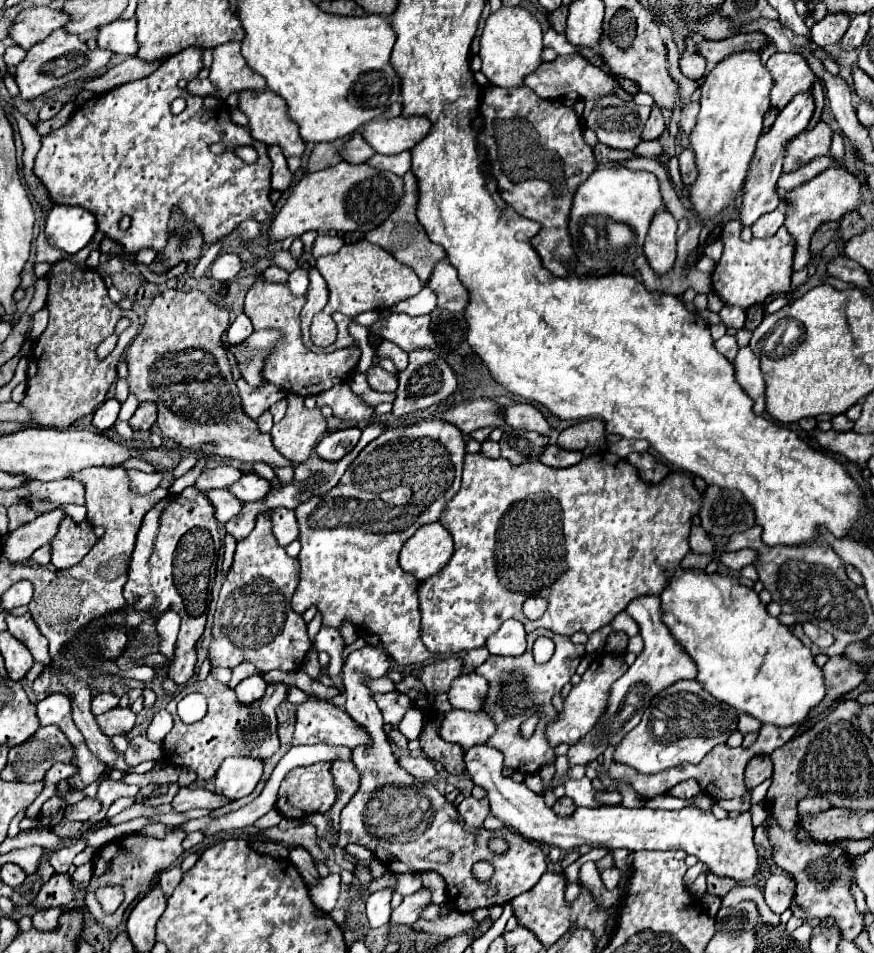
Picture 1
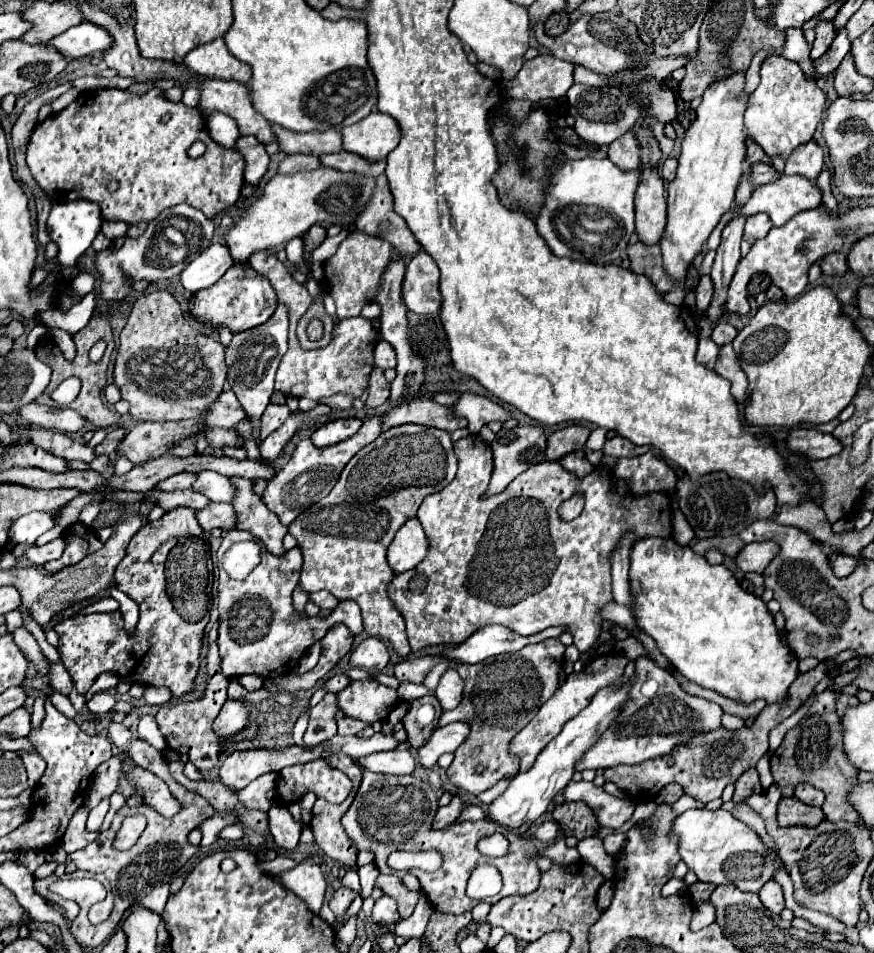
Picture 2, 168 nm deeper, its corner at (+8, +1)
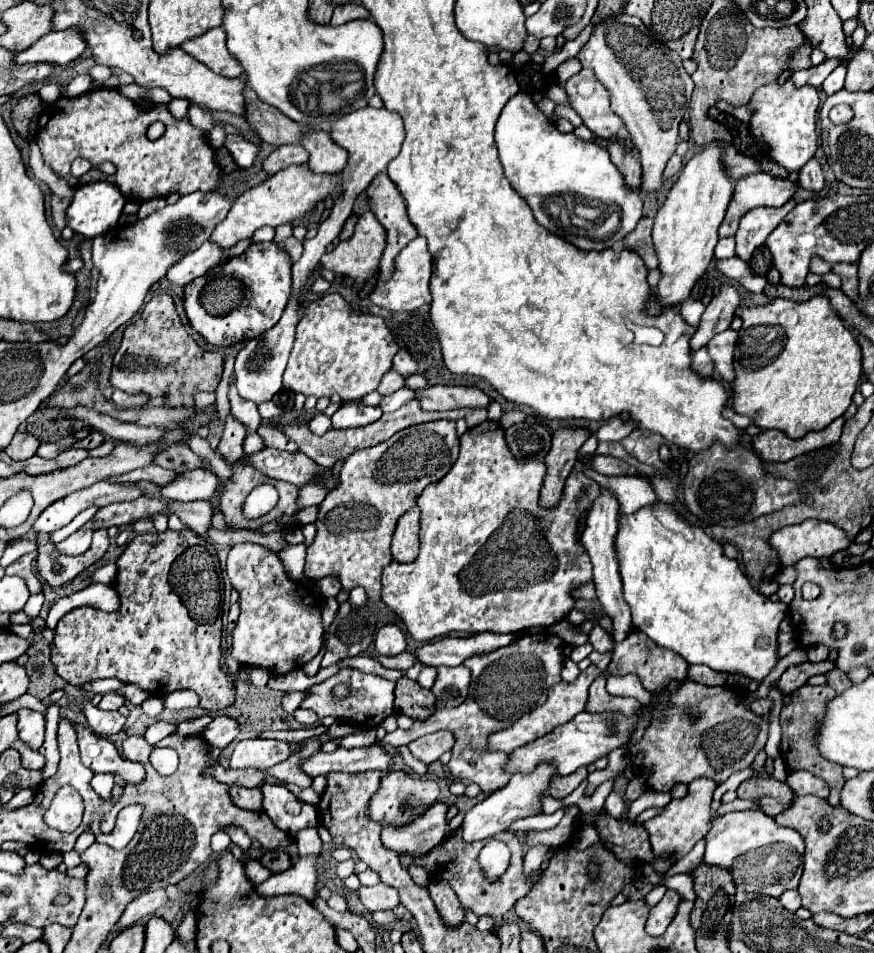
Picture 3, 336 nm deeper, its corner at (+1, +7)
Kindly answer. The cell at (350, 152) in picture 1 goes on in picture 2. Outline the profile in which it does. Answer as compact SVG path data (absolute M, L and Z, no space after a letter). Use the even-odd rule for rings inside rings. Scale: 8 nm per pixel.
M272 125L280 151L284 153L306 153L306 155L326 155L326 153L340 153L342 147L342 135L336 129L328 129L322 133L294 133L280 125Z

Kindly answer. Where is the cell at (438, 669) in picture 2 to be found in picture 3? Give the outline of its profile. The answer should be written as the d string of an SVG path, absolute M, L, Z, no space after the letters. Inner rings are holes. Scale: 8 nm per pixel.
M423 666L418 675L417 682L421 687L431 689L433 683L435 682L436 676L437 676L436 667Z

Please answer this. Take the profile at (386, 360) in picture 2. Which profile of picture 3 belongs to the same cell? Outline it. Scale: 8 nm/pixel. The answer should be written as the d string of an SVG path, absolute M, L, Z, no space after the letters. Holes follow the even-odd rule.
M399 349L399 353L393 359L393 367L403 377L409 377L409 375L415 375L417 373L417 361L405 349Z

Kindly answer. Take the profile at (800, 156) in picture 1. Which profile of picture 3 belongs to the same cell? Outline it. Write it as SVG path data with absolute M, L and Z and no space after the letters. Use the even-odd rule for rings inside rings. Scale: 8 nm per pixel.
M813 157L801 169L799 183L807 191L821 191L825 187L825 177L818 160Z

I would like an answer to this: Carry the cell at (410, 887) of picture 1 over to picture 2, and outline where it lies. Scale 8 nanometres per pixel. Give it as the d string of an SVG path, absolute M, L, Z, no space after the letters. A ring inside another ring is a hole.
M420 891L420 899L414 912L408 919L400 919L394 927L394 933L400 937L422 937L432 914L432 903L428 903L428 897L424 891Z

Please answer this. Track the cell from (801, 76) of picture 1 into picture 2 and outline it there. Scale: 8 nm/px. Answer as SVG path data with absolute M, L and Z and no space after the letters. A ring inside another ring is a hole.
M772 55L762 63L760 85L750 95L750 103L744 113L744 125L748 135L754 137L770 157L782 155L786 159L792 149L812 139L824 109L826 95L816 85L816 81L808 79L800 71L798 63Z

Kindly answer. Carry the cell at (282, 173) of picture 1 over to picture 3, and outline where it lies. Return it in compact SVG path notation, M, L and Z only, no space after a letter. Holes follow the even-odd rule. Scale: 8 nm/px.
M227 135L225 137L225 147L231 153L233 161L239 167L243 167L243 169L249 169L253 165L253 161L255 161L257 153L259 153L259 147L257 145L241 139L239 135Z

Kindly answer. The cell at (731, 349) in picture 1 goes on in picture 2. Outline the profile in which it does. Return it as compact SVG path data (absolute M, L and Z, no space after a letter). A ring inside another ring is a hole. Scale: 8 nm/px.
M700 339L696 359L698 359L702 365L706 365L708 369L712 369L714 363L716 363L716 359L718 359L718 351L720 351L720 347L718 347L712 339Z

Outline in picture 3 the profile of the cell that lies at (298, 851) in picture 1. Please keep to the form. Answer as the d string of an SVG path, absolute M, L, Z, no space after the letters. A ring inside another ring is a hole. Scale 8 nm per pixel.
M263 783L263 811L271 817L279 829L287 833L297 833L305 827L317 827L317 807L299 801L285 785L281 783Z

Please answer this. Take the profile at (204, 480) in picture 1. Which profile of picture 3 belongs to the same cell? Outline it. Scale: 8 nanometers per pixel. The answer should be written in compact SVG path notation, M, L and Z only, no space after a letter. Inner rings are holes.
M151 463L151 465L147 465L147 467L135 469L135 471L131 471L131 473L125 473L125 475L119 475L119 477L111 477L109 481L111 481L111 483L151 481L151 483L155 483L155 485L165 485L165 483L169 483L173 477L175 477L175 473L171 473L169 469L163 469L163 467L157 467L155 463Z

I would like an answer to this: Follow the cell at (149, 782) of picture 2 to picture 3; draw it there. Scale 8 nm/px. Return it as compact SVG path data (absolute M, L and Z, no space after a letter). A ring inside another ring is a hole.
M75 723L75 731L81 749L81 761L93 773L117 773L127 783L139 783L145 777L143 765L119 757L115 743L111 743L109 739L95 735L93 731L79 723Z

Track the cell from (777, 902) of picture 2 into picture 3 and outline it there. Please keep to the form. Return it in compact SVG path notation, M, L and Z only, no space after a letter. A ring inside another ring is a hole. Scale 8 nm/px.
M785 891L785 893L779 897L779 901L781 901L781 905L783 905L787 911L791 911L791 913L795 913L795 911L801 907L801 897L799 897L797 891Z

